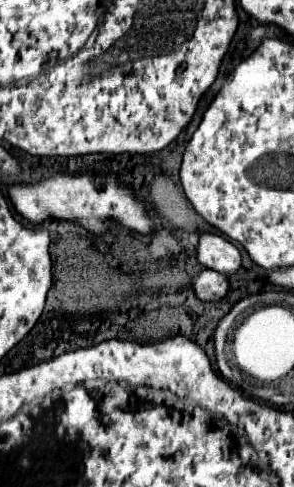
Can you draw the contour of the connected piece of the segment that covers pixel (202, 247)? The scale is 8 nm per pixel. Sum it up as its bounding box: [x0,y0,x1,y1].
[197,233,241,275]

